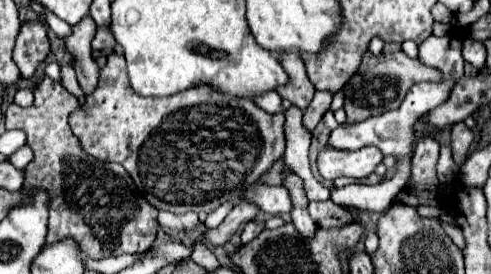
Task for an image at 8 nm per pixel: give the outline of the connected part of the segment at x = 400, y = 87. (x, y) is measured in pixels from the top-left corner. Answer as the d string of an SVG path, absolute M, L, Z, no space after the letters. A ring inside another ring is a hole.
M366 51L358 67L358 73L354 73L344 85L346 123L352 125L354 121L362 121L372 115L382 115L384 111L390 111L390 109L398 109L410 85L420 83L420 81L438 81L438 79L440 79L440 73L436 69L426 67L418 59L406 57L406 53L402 51L380 53L380 55L372 55L370 51ZM372 67L378 67L378 69L372 69Z

